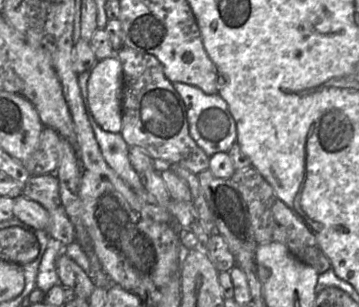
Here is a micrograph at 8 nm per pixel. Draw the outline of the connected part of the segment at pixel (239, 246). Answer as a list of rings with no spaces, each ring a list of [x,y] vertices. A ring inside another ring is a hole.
[[[209,169],[200,172],[197,176],[205,200],[214,215],[217,233],[223,236],[228,244],[229,250],[235,258],[236,266],[242,270],[244,266],[251,266],[251,260],[255,260],[259,243],[255,239],[248,206],[238,185],[231,178],[216,177]]]

